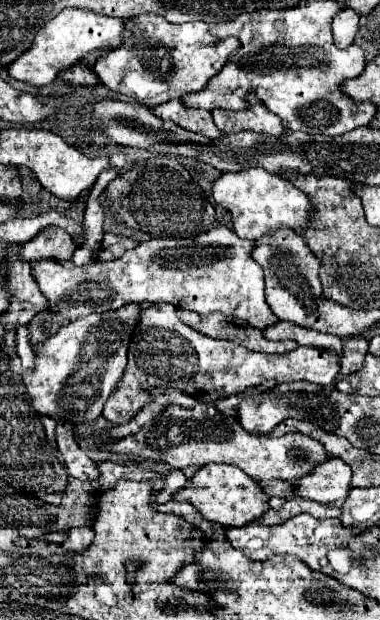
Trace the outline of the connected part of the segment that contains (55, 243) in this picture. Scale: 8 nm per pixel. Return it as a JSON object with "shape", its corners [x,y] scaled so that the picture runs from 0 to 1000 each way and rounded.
{"shape":[[[124,366],[124,373],[103,373],[82,392],[66,392],[55,402],[55,418],[92,424],[108,418],[187,418],[197,405],[197,385],[176,379],[176,373],[155,366]]]}

